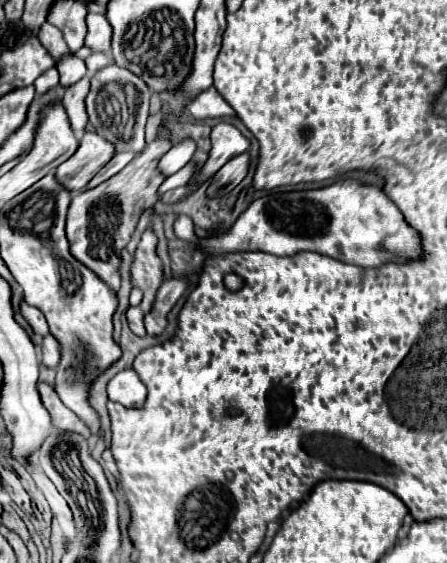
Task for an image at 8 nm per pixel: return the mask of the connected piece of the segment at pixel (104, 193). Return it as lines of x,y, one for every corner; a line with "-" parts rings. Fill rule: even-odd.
162,124
158,128
156,140
150,142
142,152
138,152
128,166
124,166
118,174
114,174
110,180
102,182
100,186
90,190
86,188
74,194
72,204
68,208
66,236
72,254
84,266
92,268
92,272
96,272
106,284
110,284
114,292
118,292
120,288
120,270
118,270
120,252
132,240
132,234
136,230
142,212
158,202
156,190
166,179
166,176
158,170
158,160
168,152
168,148
172,148
170,130

